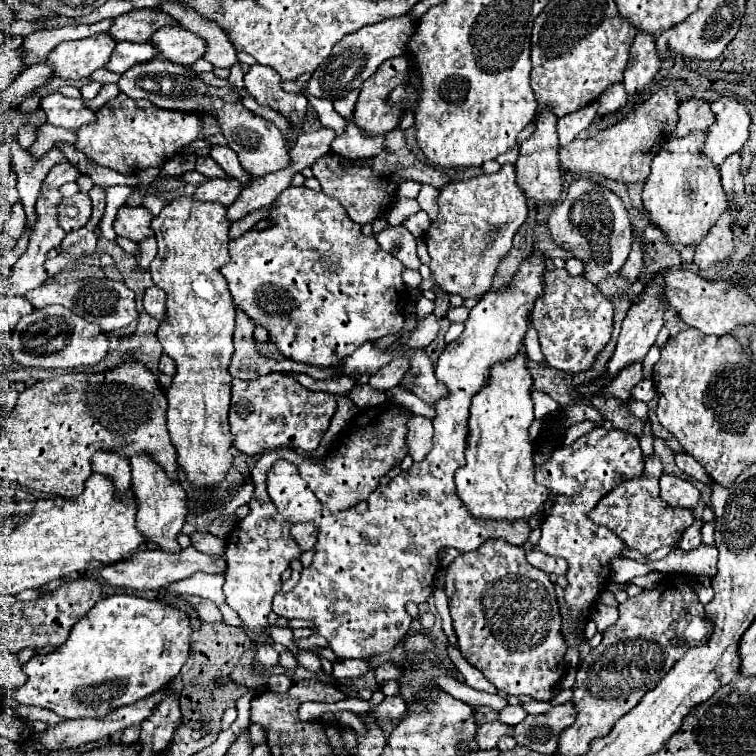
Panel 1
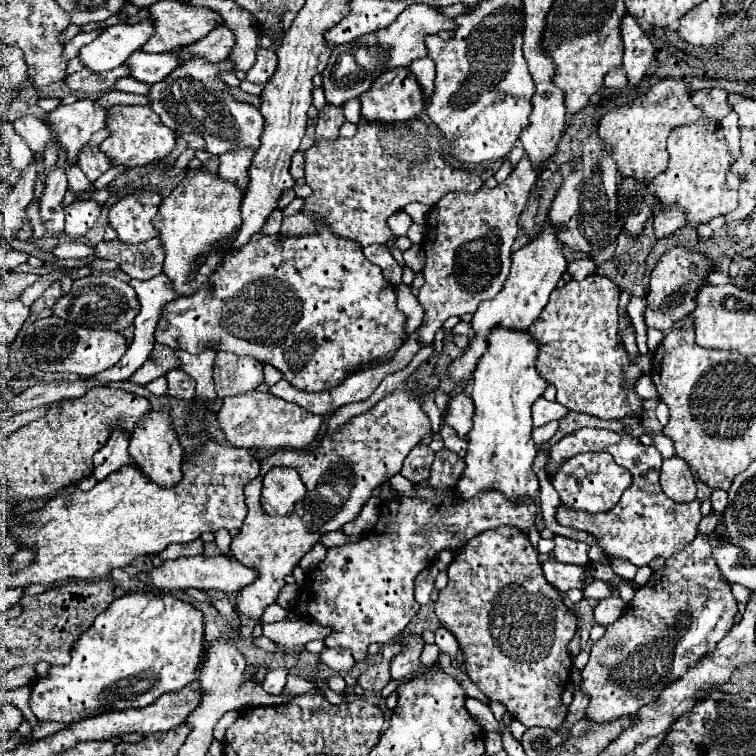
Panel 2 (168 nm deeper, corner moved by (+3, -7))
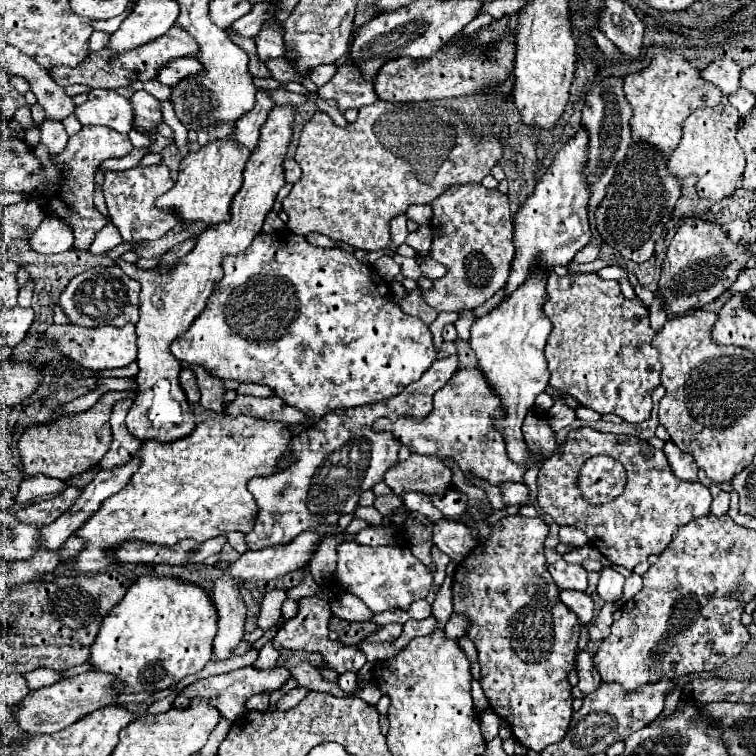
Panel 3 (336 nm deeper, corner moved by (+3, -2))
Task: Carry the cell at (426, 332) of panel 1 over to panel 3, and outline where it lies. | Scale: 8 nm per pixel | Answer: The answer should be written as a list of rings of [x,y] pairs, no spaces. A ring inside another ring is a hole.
[[[480,183],[470,185],[454,185],[438,197],[438,201],[432,201],[434,217],[432,217],[432,251],[430,257],[438,263],[448,267],[446,277],[434,281],[434,287],[430,291],[424,291],[424,299],[430,307],[436,311],[462,311],[462,309],[476,309],[484,301],[488,301],[498,289],[506,285],[508,273],[510,273],[510,261],[514,257],[514,227],[510,217],[510,201],[508,195],[500,193],[498,189],[486,189]]]

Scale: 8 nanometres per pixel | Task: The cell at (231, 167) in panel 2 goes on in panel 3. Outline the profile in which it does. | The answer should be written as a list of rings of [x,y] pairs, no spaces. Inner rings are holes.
[[[264,89],[264,91],[258,91],[256,93],[256,105],[250,113],[246,113],[246,117],[240,117],[238,123],[236,123],[236,131],[234,131],[234,137],[244,145],[248,147],[250,151],[256,147],[258,143],[258,135],[260,135],[260,127],[264,125],[270,109],[274,107],[276,103],[272,101],[270,97],[270,91]]]

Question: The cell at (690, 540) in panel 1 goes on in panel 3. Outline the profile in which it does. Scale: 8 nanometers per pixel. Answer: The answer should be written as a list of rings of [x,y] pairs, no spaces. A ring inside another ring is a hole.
[[[720,493],[718,497],[714,497],[714,501],[712,501],[712,511],[710,513],[714,513],[714,515],[724,515],[726,511],[728,511],[728,505],[730,505],[730,493]]]

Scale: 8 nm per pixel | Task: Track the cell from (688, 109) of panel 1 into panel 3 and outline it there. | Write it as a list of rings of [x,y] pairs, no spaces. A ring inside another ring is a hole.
[[[720,57],[702,69],[702,79],[718,85],[724,95],[730,95],[740,89],[740,73],[742,69],[732,57]]]

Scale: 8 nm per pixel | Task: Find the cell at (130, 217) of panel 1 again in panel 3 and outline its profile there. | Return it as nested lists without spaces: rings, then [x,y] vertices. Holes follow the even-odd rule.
[[[166,165],[152,167],[132,167],[126,171],[106,171],[104,173],[104,197],[112,225],[120,231],[124,241],[152,241],[160,239],[166,231],[176,227],[180,221],[174,213],[162,213],[154,205],[156,197],[174,187],[170,171]]]

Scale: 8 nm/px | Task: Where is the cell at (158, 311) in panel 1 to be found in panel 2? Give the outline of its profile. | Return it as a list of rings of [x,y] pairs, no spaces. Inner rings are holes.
[[[310,216],[310,220],[316,224],[316,232],[312,234],[300,234],[300,236],[282,236],[282,234],[254,234],[254,238],[250,238],[250,242],[246,246],[242,246],[242,250],[230,250],[224,254],[220,268],[214,270],[214,274],[210,276],[210,282],[214,284],[214,292],[210,294],[206,288],[200,288],[198,294],[192,296],[180,296],[174,298],[170,302],[164,304],[154,338],[158,344],[170,346],[170,348],[182,348],[190,354],[198,354],[206,348],[216,346],[218,350],[228,350],[234,354],[248,354],[254,356],[260,362],[270,362],[274,368],[278,368],[284,374],[284,380],[288,380],[292,386],[296,386],[298,390],[308,390],[308,392],[322,392],[322,390],[330,390],[338,384],[344,382],[344,378],[358,368],[364,362],[370,362],[372,358],[386,358],[392,356],[400,346],[402,346],[402,336],[404,336],[404,314],[396,308],[396,288],[386,282],[382,268],[374,266],[362,252],[362,246],[358,246],[358,242],[350,242],[348,238],[338,238],[338,234],[334,234],[330,228],[326,228],[326,222],[322,222],[322,218],[314,218]]]

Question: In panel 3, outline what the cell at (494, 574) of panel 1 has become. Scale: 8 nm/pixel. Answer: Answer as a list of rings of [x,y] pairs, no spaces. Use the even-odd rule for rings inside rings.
[[[508,515],[492,525],[492,535],[456,567],[452,595],[454,613],[464,613],[470,617],[472,627],[468,629],[468,639],[478,649],[478,661],[482,669],[482,689],[490,699],[492,711],[504,719],[514,737],[526,749],[540,753],[552,743],[562,741],[572,717],[572,685],[568,683],[568,673],[574,667],[576,645],[580,635],[578,617],[560,601],[560,589],[548,573],[544,559],[544,539],[548,535],[548,525],[542,517],[522,517]]]

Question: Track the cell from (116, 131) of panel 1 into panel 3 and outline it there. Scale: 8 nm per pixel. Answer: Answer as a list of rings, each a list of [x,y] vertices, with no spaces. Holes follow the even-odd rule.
[[[136,91],[130,97],[130,103],[134,107],[134,127],[142,127],[144,131],[156,131],[156,125],[162,123],[160,113],[160,101],[154,99],[146,91]]]

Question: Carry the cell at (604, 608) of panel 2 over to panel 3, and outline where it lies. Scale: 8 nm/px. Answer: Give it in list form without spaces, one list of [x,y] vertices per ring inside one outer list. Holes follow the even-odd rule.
[[[602,569],[600,571],[600,581],[598,581],[598,595],[604,601],[614,601],[620,597],[624,585],[624,577],[612,569]]]

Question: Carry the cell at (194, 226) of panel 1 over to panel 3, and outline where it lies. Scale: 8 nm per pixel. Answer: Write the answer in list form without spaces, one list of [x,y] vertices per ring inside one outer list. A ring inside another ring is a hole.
[[[224,137],[212,141],[206,147],[188,153],[182,159],[176,185],[168,193],[160,195],[156,205],[164,209],[172,207],[182,217],[182,223],[202,221],[210,227],[214,223],[230,221],[228,207],[234,193],[238,193],[238,189],[242,187],[242,171],[248,159],[250,159],[250,151],[244,145],[240,145],[236,139]]]

